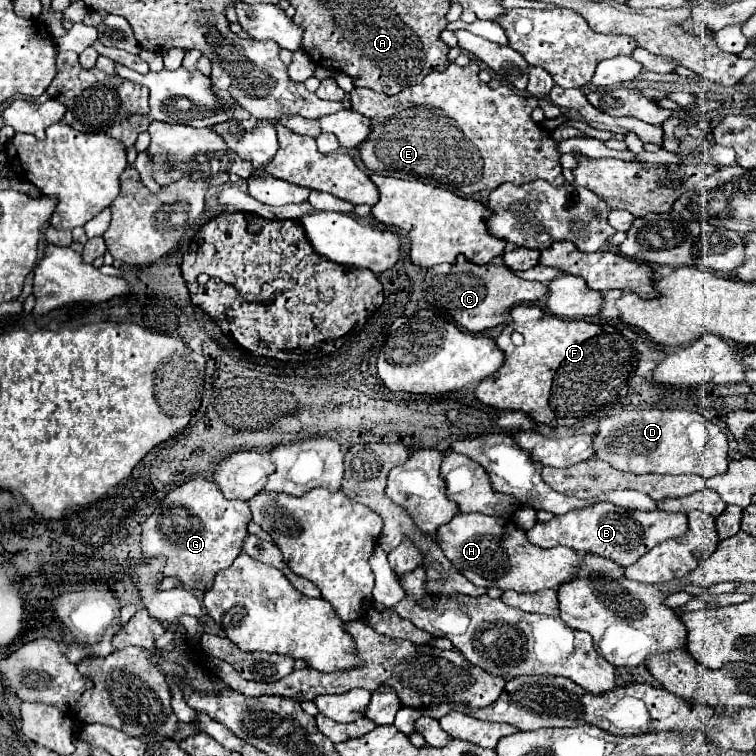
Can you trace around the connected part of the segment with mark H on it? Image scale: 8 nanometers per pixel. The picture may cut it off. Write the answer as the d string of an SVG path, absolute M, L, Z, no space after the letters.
M457 513L449 523L441 525L435 543L443 549L445 557L459 573L483 589L499 587L505 591L513 589L521 593L555 589L573 579L581 563L581 555L577 551L569 547L541 549L529 545L525 531L519 529L513 521L481 513Z

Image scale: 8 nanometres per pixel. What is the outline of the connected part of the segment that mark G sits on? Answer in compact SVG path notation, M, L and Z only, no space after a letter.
M195 477L171 489L143 523L143 557L163 555L167 559L163 571L167 577L181 579L187 589L209 591L215 575L227 569L241 553L243 539L249 535L249 523L251 511L245 501L225 499L213 481Z

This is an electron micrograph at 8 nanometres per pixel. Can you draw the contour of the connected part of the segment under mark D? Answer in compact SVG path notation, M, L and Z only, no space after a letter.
M649 409L649 411L621 411L619 415L601 419L597 435L593 439L595 457L609 465L643 473L671 473L687 475L695 473L703 479L725 473L727 469L727 435L715 423L707 421L699 413L683 409Z

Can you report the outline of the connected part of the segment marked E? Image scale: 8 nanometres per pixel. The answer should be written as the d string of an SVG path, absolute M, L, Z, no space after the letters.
M451 63L443 73L429 73L421 83L407 87L397 95L381 95L373 89L355 87L351 91L353 111L373 121L369 139L359 147L365 167L371 171L389 171L389 175L403 179L425 181L463 197L485 189L491 191L507 181L523 185L533 179L545 179L551 185L563 185L565 177L561 173L563 167L559 163L561 153L557 143L531 119L531 111L539 105L537 99L517 93L511 87L491 89L487 83L479 81L477 73L477 63L465 67Z

